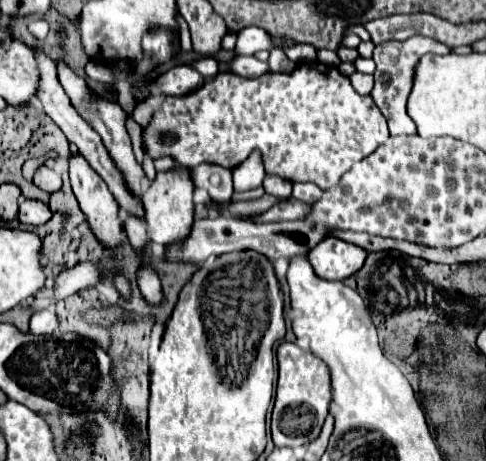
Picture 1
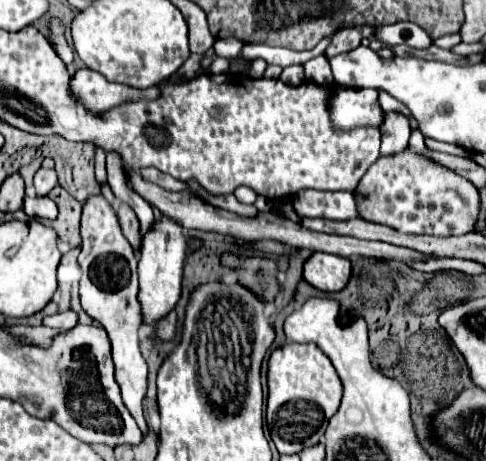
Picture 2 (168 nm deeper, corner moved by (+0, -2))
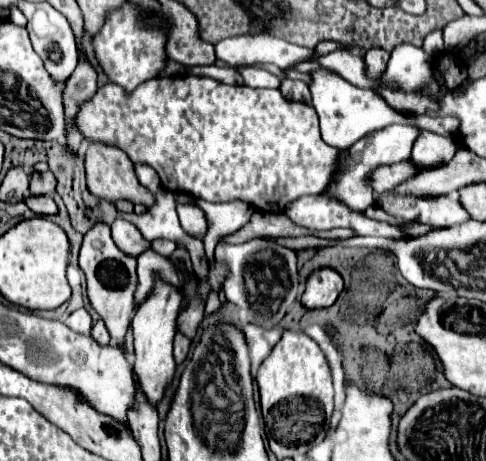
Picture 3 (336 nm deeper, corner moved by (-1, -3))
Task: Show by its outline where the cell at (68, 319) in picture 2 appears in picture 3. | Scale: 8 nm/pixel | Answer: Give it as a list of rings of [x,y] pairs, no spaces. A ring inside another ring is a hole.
[[[80,308],[80,310],[76,310],[76,312],[72,312],[72,314],[68,316],[66,324],[68,324],[72,330],[76,330],[76,332],[88,334],[90,328],[92,328],[92,318],[90,318],[90,314],[88,314],[84,308]]]

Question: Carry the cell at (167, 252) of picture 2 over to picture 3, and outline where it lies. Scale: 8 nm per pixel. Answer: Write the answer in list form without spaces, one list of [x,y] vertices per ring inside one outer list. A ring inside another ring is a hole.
[[[156,284],[156,292],[152,292],[152,296],[138,308],[134,320],[132,320],[132,328],[134,328],[134,354],[136,354],[136,362],[134,362],[134,374],[138,378],[138,384],[148,400],[150,406],[158,406],[158,402],[162,400],[166,388],[172,384],[174,378],[174,356],[172,356],[172,340],[176,334],[176,318],[178,318],[178,308],[182,302],[182,294],[178,288],[174,286],[166,286],[166,284]]]

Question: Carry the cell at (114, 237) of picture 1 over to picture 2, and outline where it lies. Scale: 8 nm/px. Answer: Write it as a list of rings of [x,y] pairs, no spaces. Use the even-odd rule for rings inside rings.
[[[89,195],[87,201],[83,203],[83,215],[81,215],[81,237],[83,237],[83,249],[79,253],[79,265],[83,269],[83,277],[81,277],[81,307],[83,311],[97,319],[109,339],[111,339],[111,347],[113,347],[113,363],[115,363],[115,379],[119,381],[119,387],[123,391],[123,403],[127,405],[129,413],[133,415],[133,419],[137,421],[137,425],[141,427],[143,433],[147,433],[147,425],[145,425],[145,417],[143,417],[143,397],[147,391],[147,363],[141,357],[139,351],[139,337],[137,331],[143,323],[141,319],[141,303],[137,299],[139,293],[139,283],[137,283],[137,257],[129,245],[129,241],[123,237],[119,221],[117,221],[117,213],[111,207],[111,203],[101,195]]]

